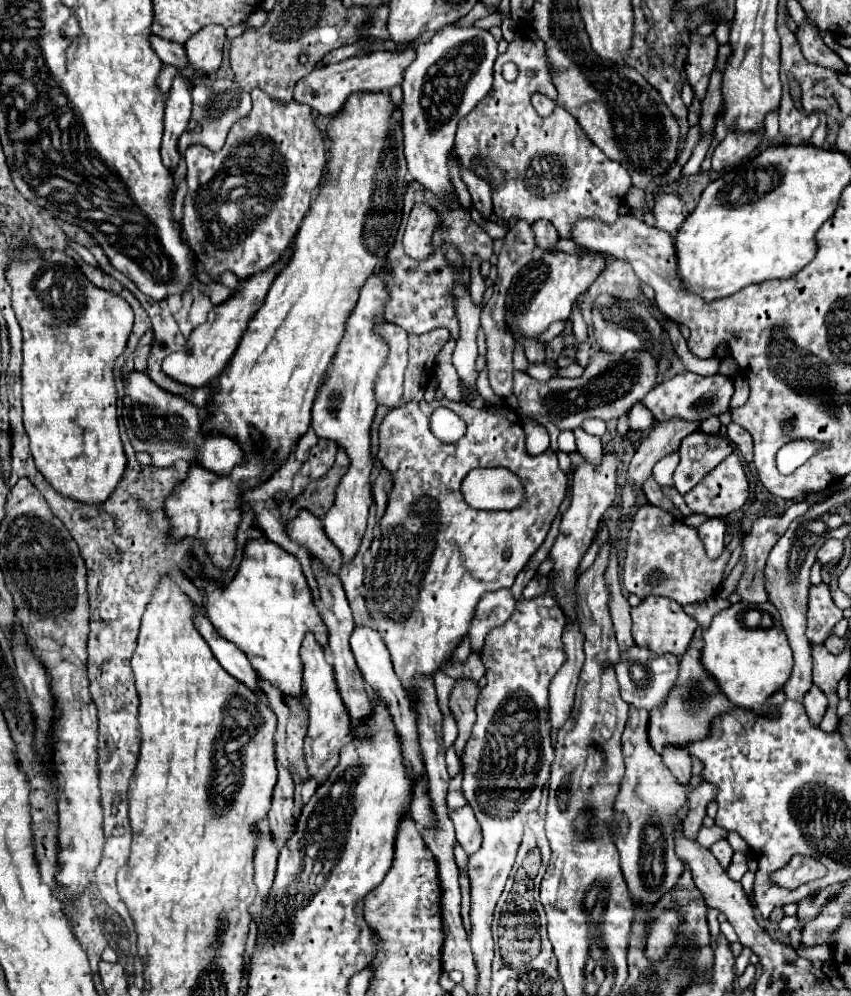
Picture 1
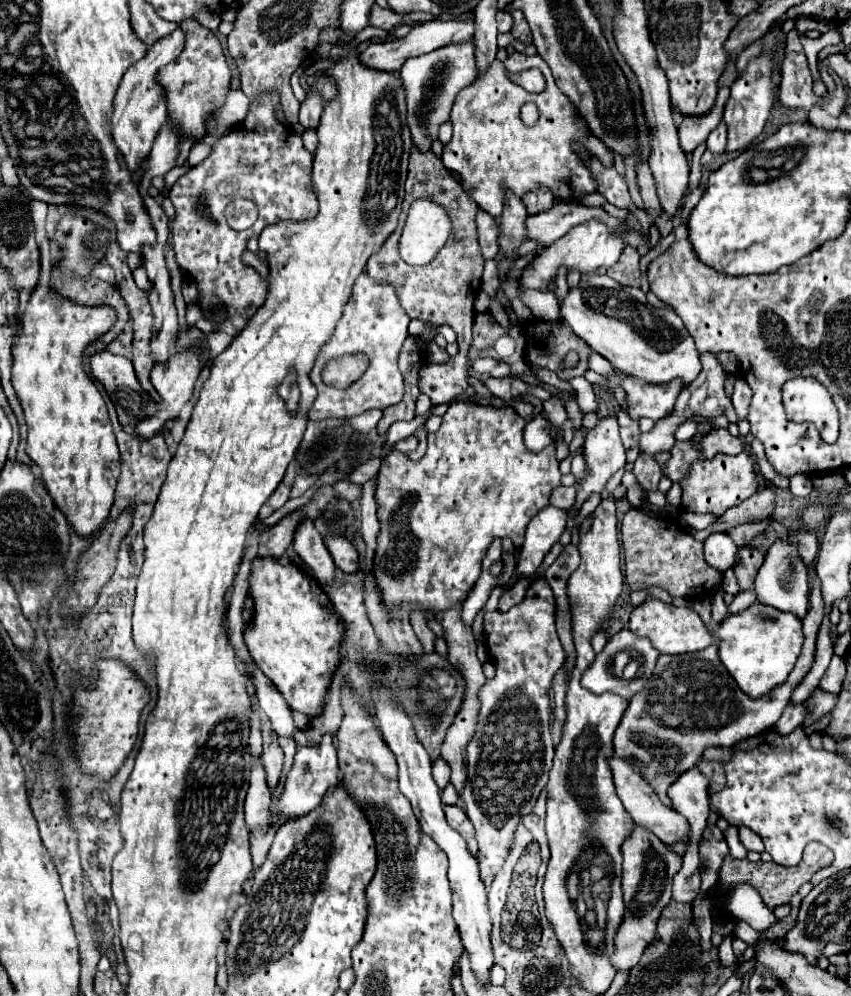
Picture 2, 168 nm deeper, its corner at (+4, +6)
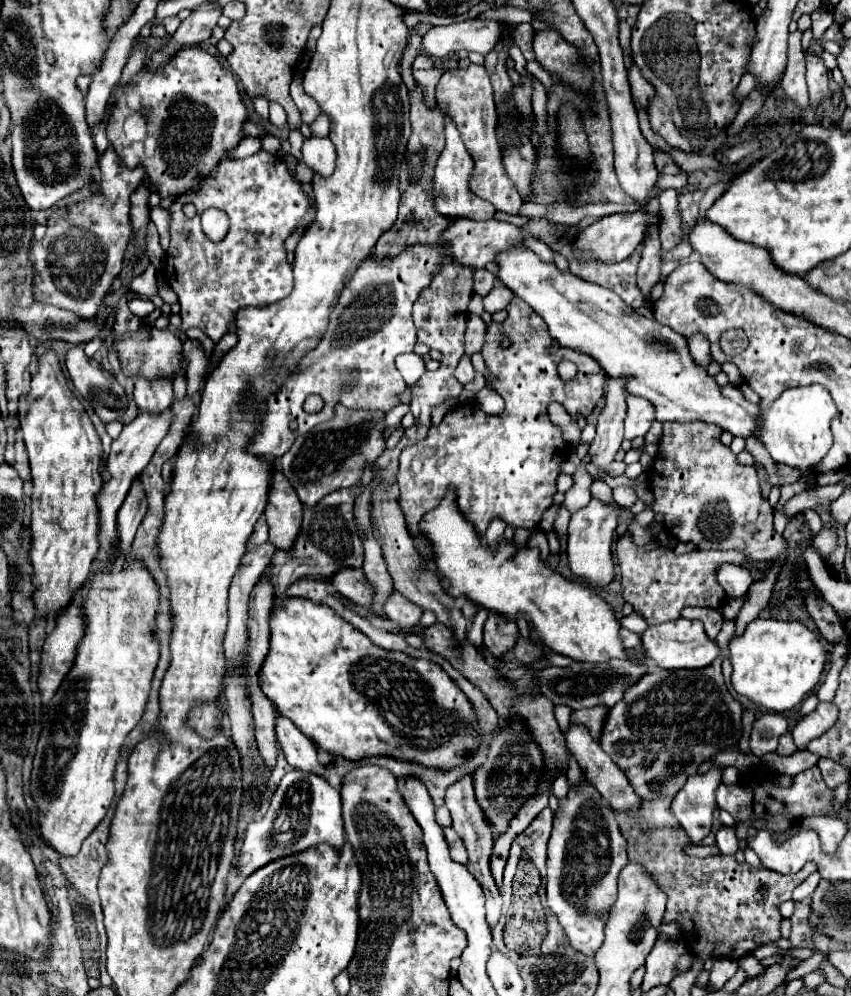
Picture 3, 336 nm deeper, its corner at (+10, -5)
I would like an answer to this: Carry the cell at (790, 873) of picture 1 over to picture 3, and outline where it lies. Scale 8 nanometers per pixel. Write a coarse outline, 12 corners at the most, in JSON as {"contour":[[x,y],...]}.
{"contour":[[670,801],[616,815],[628,859],[668,895],[690,953],[740,959],[778,939],[780,875],[692,859]]}

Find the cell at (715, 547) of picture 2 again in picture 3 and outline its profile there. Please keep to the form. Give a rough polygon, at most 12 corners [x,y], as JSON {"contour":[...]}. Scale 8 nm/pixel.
{"contour":[[726,563],[716,579],[728,597],[742,597],[752,585],[748,569]]}

